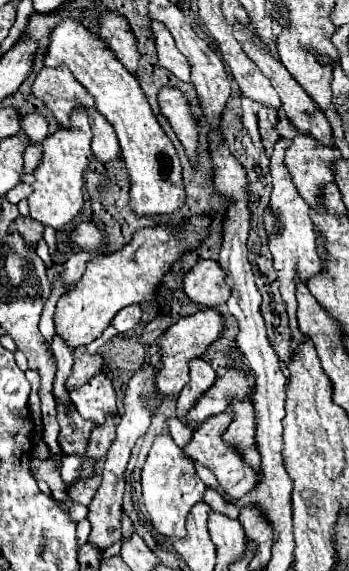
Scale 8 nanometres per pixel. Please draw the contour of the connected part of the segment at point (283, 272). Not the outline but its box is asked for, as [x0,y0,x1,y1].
[270,140,322,342]

